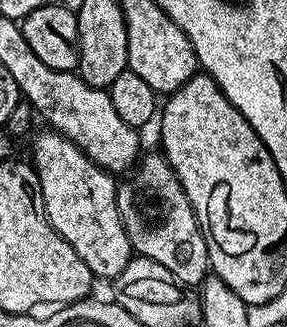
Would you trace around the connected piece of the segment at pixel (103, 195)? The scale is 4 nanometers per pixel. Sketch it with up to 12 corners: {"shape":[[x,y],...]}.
{"shape":[[60,133],[29,161],[50,225],[94,278],[133,256],[116,178]]}

